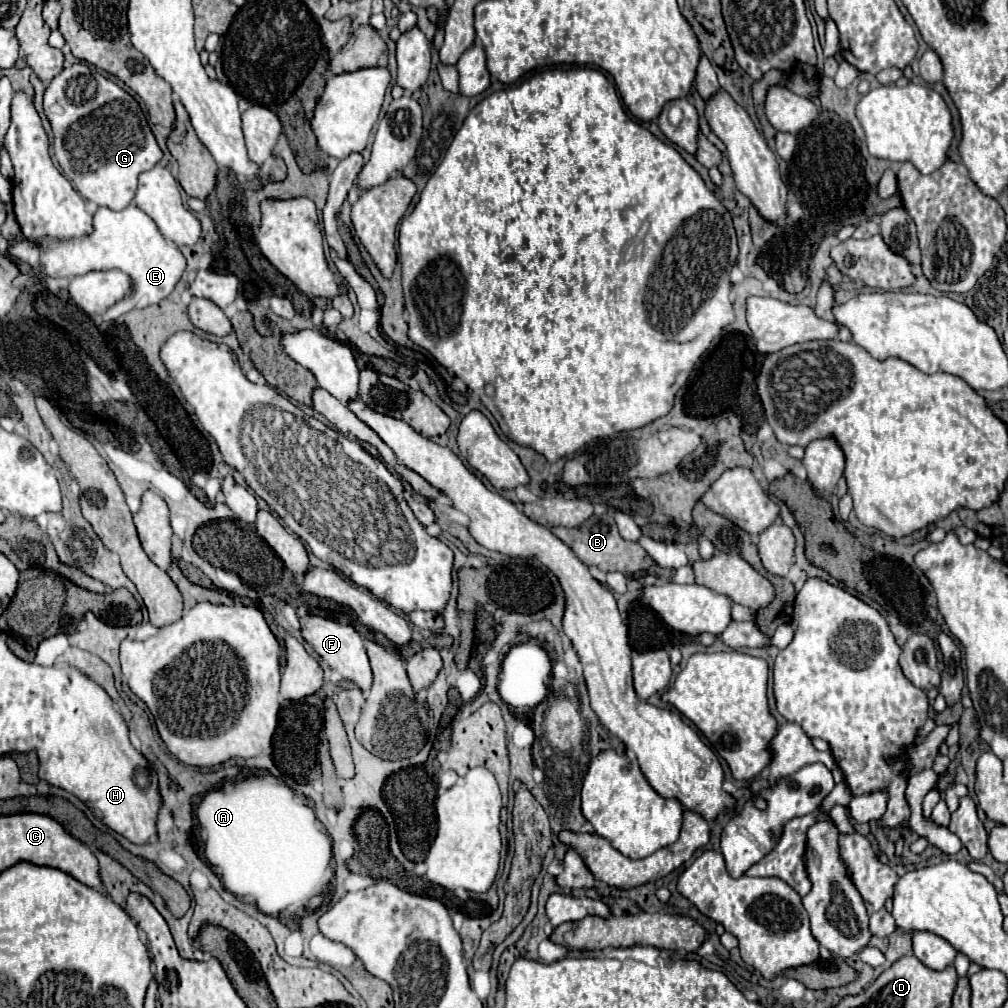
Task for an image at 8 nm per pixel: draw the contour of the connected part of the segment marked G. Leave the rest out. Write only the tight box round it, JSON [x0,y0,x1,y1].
[44,64,162,210]

